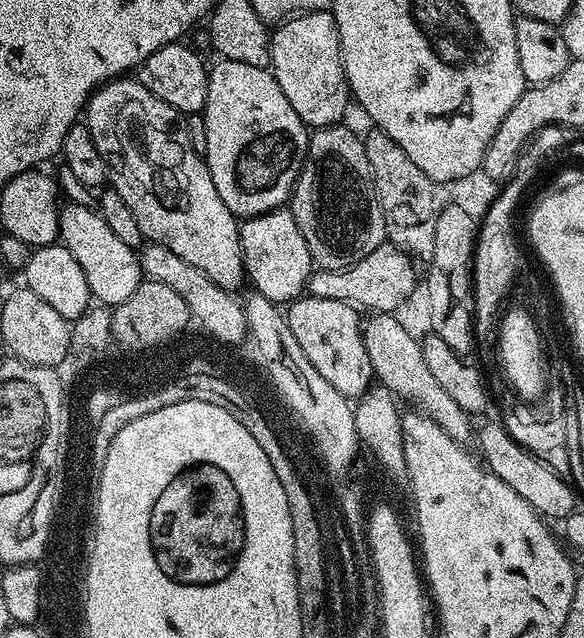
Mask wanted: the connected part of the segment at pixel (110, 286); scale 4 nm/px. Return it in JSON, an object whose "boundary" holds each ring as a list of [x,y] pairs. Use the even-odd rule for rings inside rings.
{"boundary":[[[66,202],[60,208],[58,216],[60,242],[79,261],[83,277],[87,277],[90,296],[98,304],[112,309],[118,307],[143,281],[141,260],[134,248],[128,247],[119,237],[115,237],[111,225],[93,207],[84,207],[78,203]]]}

